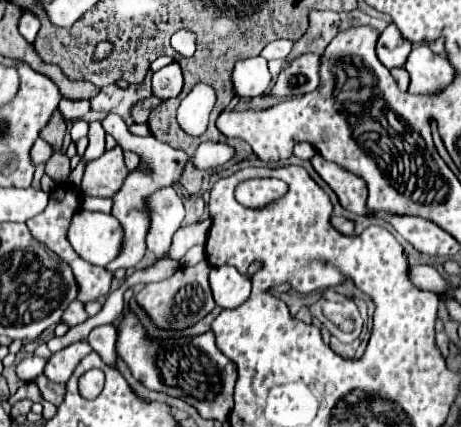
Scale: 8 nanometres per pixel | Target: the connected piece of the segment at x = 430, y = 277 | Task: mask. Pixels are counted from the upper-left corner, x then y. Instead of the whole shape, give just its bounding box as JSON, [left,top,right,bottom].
[411,265,445,293]

